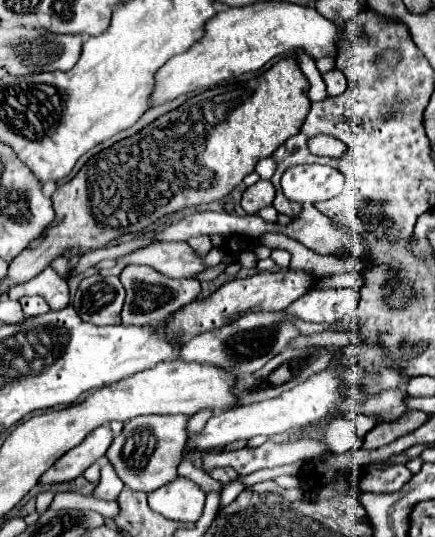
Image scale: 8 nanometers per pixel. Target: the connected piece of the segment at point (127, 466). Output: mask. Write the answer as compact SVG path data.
M137 416L125 422L119 436L113 438L113 444L107 450L109 462L115 466L119 478L131 490L153 492L165 482L173 482L177 478L177 464L181 456L181 448L187 442L187 422L185 416Z

